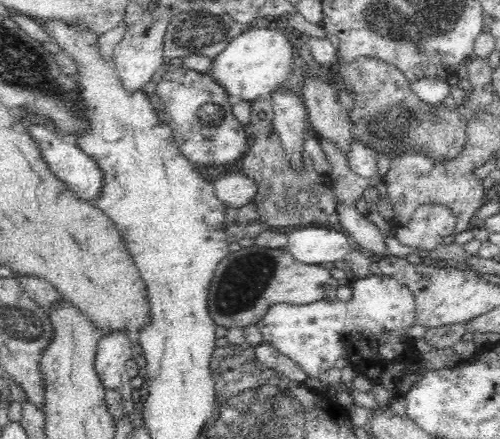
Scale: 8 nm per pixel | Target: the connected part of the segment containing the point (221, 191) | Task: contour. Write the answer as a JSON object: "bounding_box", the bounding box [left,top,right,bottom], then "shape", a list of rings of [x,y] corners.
{"bounding_box":[214,173,258,208],"shape":[[[242,173],[218,177],[214,181],[214,187],[216,197],[233,208],[248,205],[258,193],[258,182]]]}

